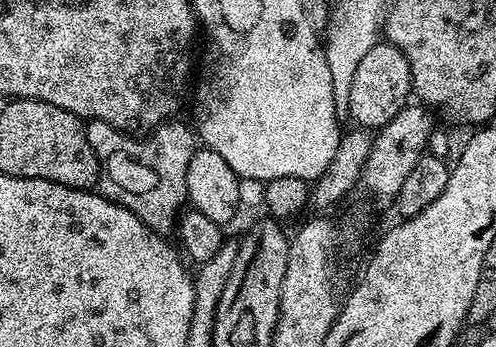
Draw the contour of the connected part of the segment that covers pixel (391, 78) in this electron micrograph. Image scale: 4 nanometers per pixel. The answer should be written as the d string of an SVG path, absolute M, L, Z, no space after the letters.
M388 41L378 42L361 58L353 74L352 89L349 90L350 118L359 128L383 127L396 117L396 113L400 113L402 107L407 106L409 99L406 98L411 98L411 95L408 57L404 57L404 53Z

